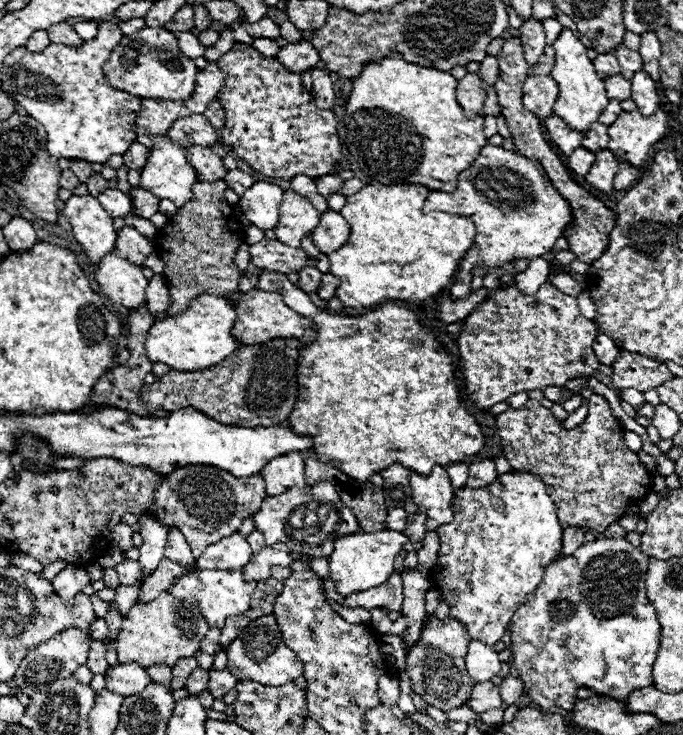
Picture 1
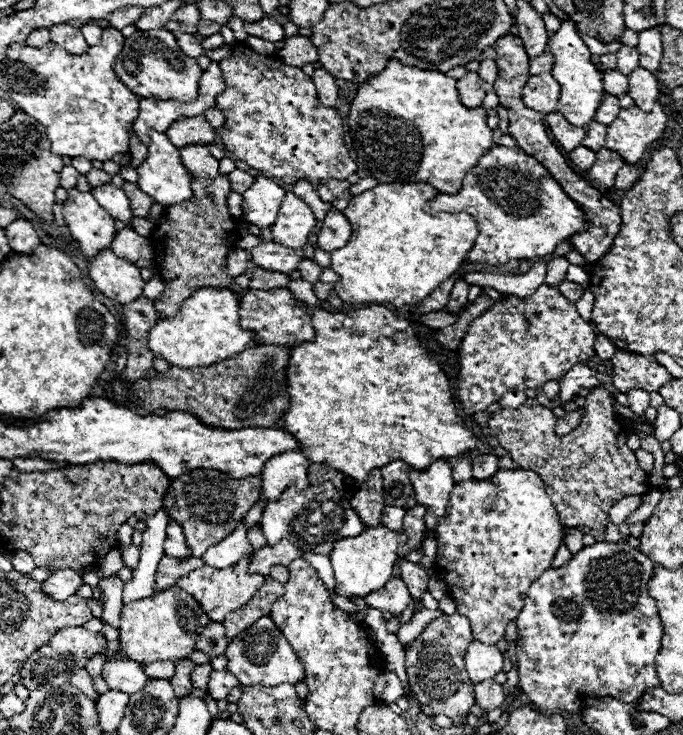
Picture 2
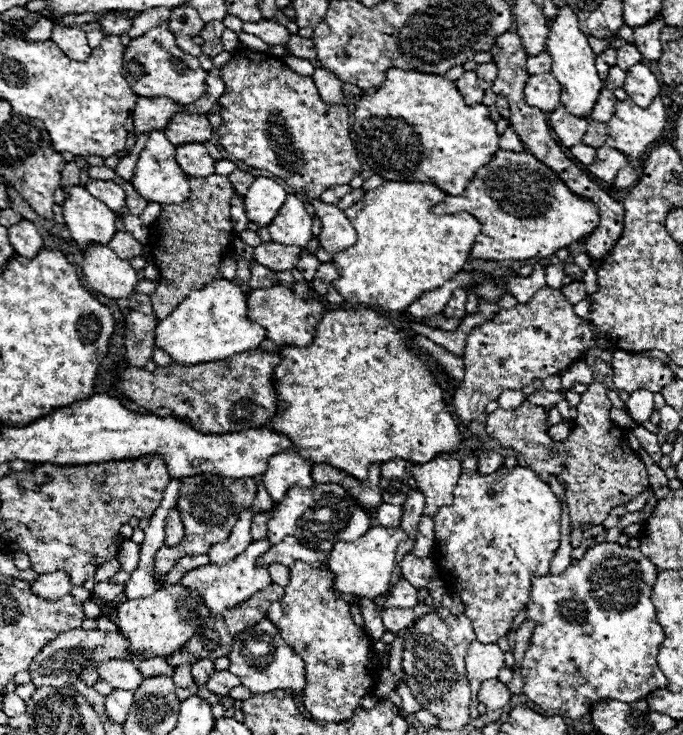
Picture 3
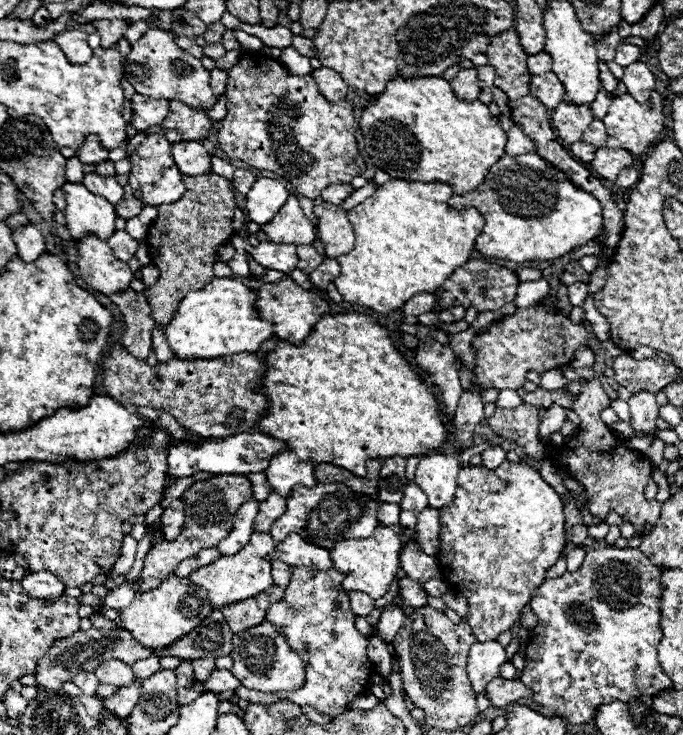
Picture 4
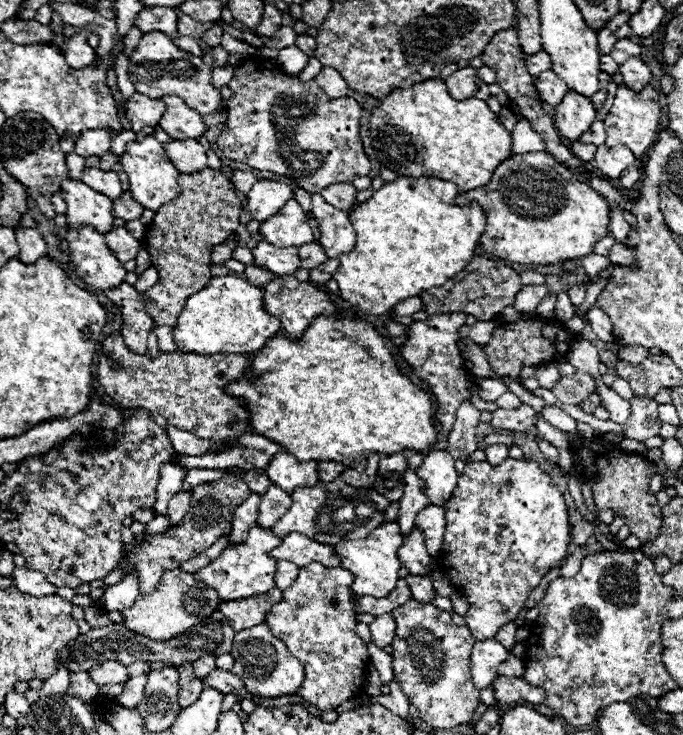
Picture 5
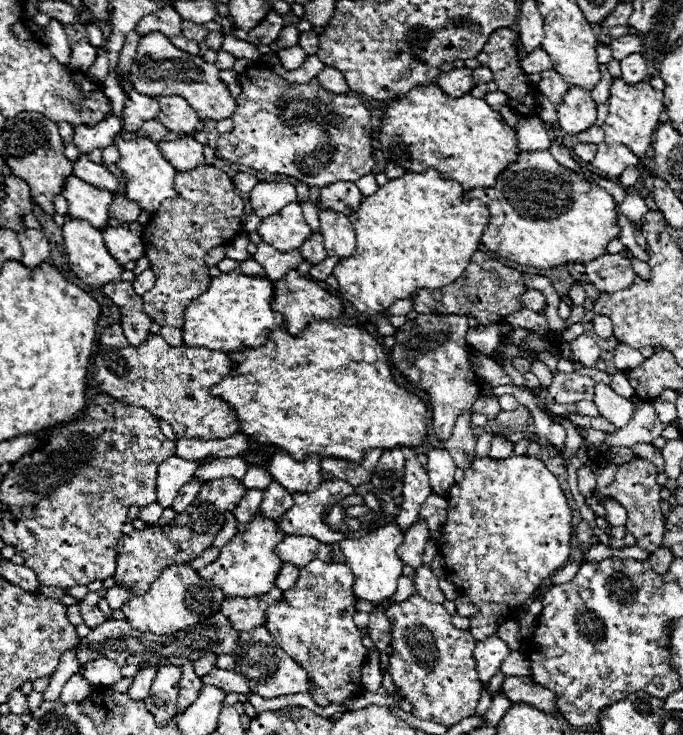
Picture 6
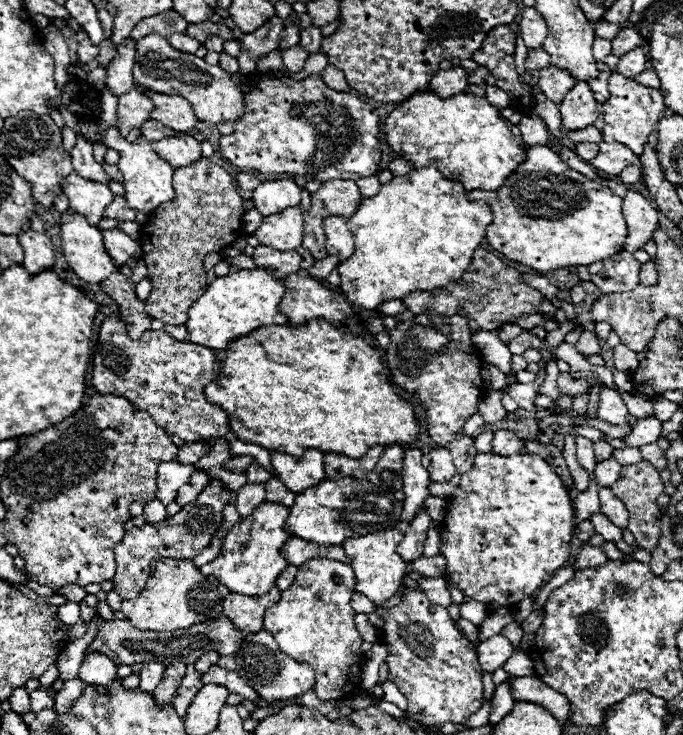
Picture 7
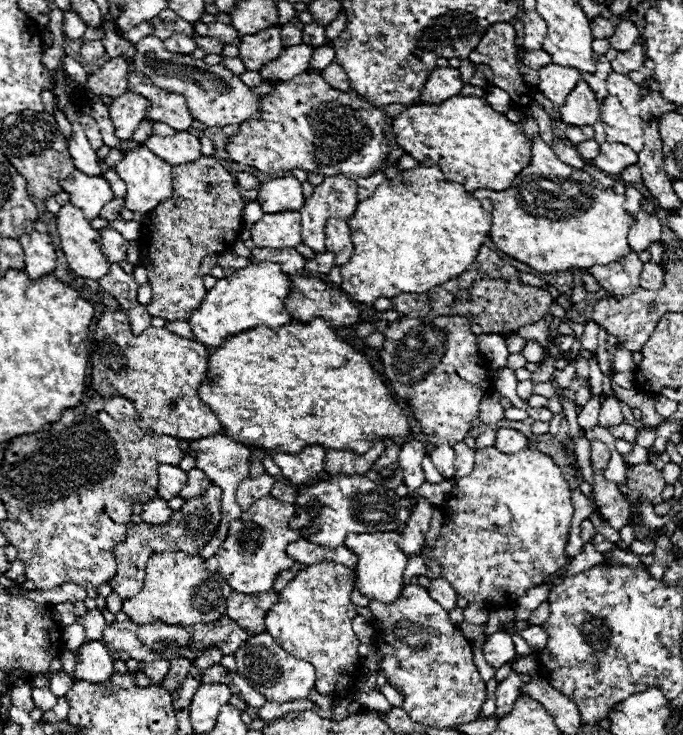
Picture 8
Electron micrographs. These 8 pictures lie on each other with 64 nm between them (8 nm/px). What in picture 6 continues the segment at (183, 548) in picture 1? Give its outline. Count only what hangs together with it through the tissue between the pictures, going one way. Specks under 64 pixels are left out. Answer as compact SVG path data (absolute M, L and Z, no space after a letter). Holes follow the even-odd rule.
M198 480L188 482L188 484L178 492L178 496L174 498L174 502L172 502L170 508L172 508L176 514L182 514L182 512L184 512L184 510L194 502L198 490L200 490L200 482L198 482Z

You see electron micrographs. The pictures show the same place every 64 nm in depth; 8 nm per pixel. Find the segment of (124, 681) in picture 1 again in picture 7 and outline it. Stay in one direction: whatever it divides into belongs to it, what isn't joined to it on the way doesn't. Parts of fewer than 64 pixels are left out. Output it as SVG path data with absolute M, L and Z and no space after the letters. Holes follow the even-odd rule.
M94 652L94 654L84 656L78 678L90 686L108 686L118 678L116 670L118 670L118 666L108 656Z

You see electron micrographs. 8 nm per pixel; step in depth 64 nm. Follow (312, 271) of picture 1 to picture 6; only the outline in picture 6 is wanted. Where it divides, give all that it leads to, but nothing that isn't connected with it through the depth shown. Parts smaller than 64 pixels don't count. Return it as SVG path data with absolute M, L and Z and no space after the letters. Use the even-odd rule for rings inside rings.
M312 234L310 240L306 240L306 244L302 244L300 254L312 266L324 262L328 256L326 256L326 250L324 250L324 244L322 244L322 236L320 234Z

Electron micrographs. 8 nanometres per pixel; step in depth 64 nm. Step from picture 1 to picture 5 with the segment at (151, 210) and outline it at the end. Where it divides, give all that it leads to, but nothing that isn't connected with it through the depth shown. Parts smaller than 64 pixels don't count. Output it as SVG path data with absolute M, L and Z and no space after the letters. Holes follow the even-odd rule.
M126 190L112 206L112 214L114 218L122 218L122 220L134 220L134 218L140 218L142 214L142 204L138 204L132 194Z

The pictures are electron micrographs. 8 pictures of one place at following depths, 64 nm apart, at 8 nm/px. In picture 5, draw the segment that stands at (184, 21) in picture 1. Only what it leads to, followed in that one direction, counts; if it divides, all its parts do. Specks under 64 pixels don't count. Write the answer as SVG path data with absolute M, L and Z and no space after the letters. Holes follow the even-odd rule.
M178 12L178 24L176 24L176 30L178 30L178 36L194 36L196 40L202 38L202 34L210 28L212 24L204 24L204 22L198 22L182 12Z

